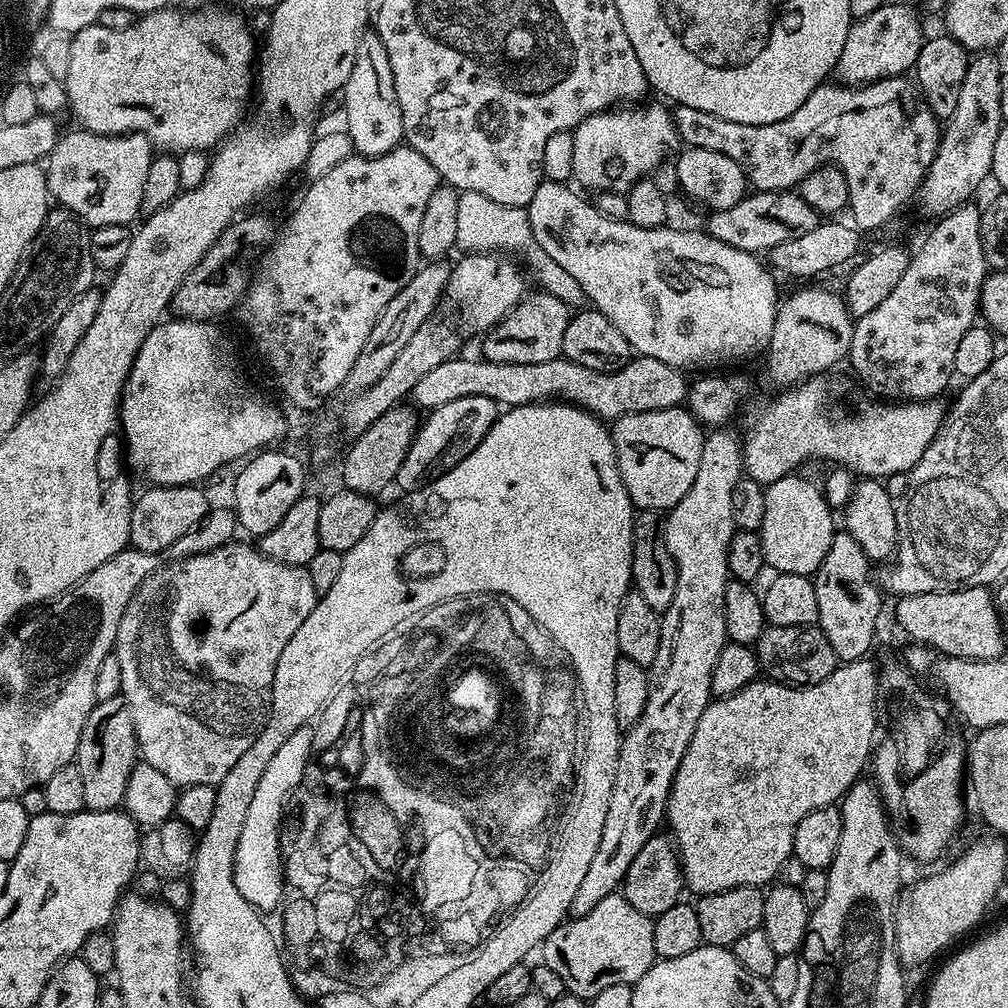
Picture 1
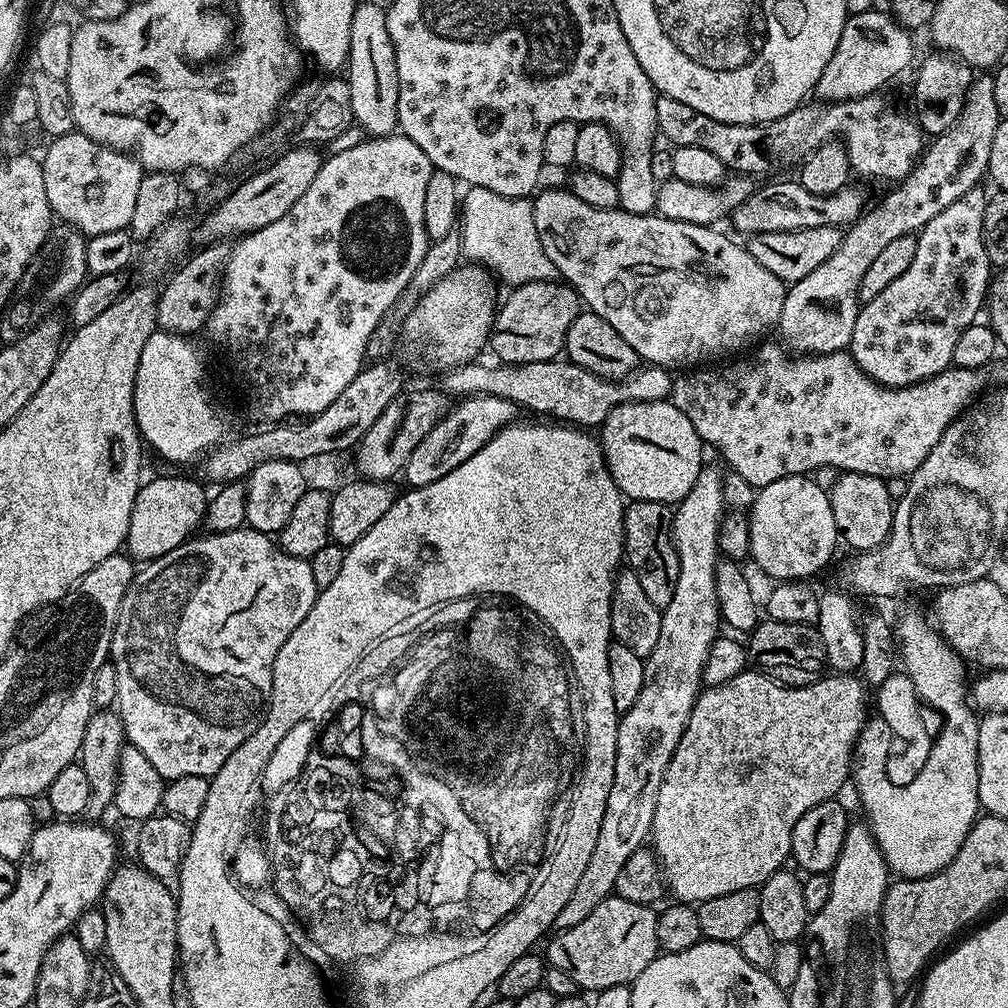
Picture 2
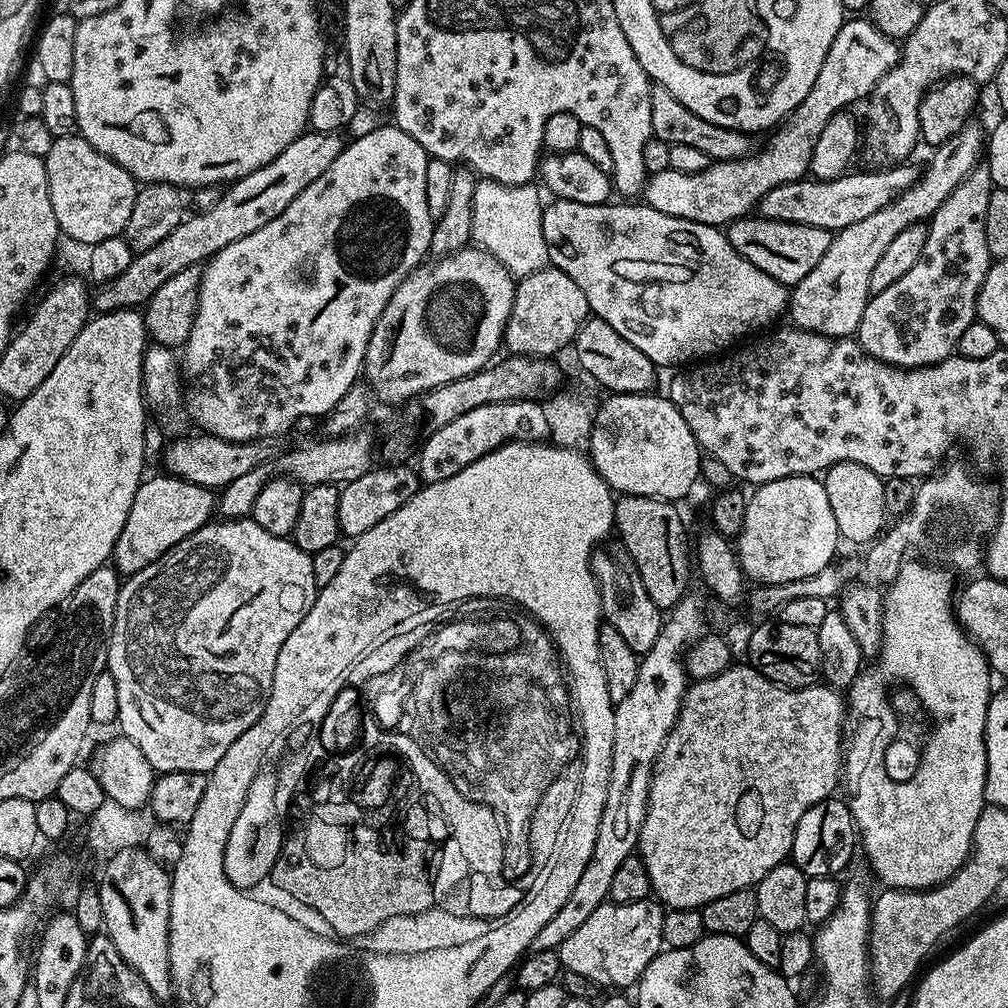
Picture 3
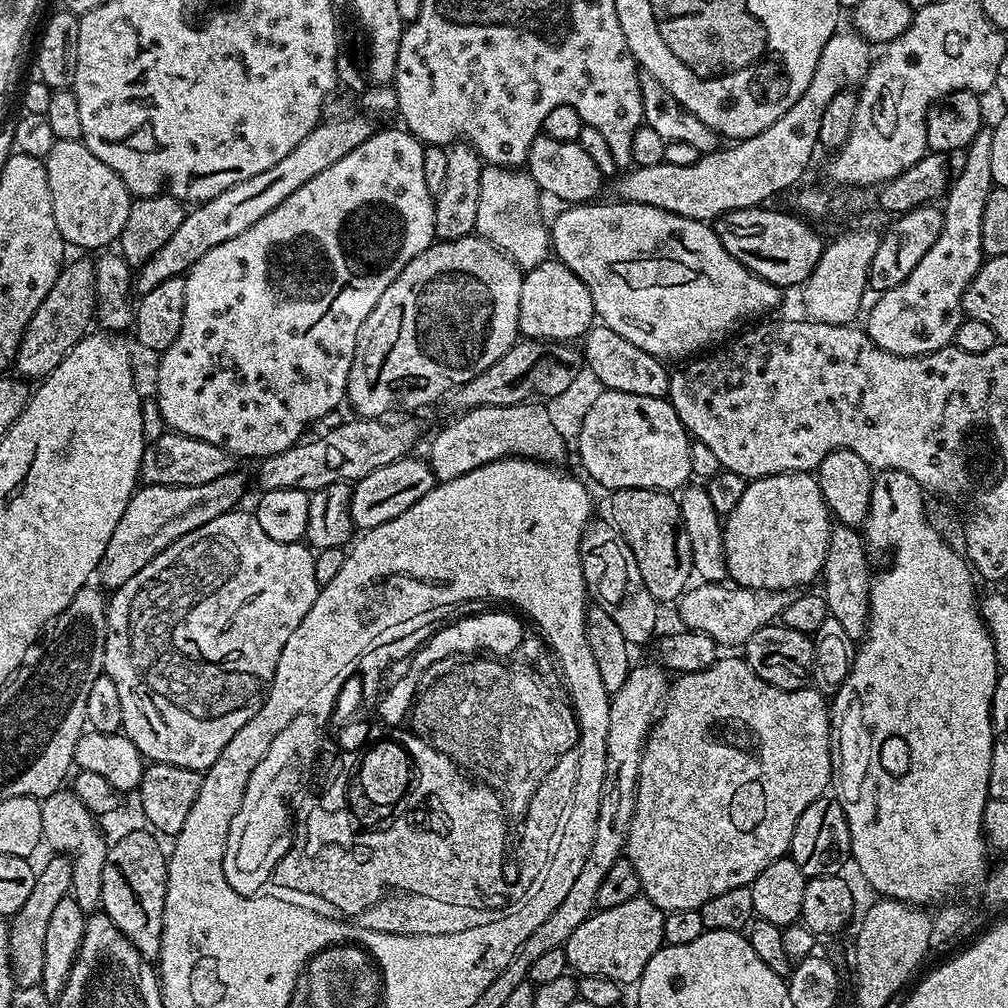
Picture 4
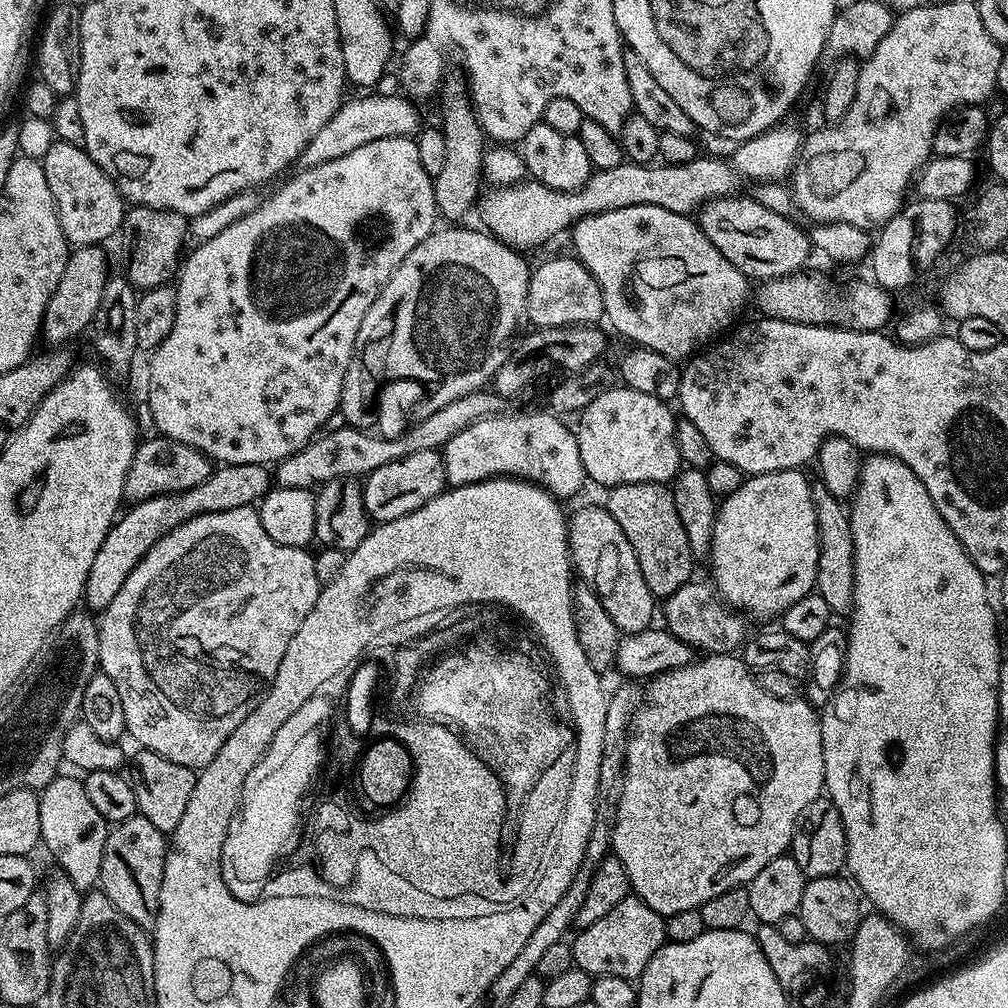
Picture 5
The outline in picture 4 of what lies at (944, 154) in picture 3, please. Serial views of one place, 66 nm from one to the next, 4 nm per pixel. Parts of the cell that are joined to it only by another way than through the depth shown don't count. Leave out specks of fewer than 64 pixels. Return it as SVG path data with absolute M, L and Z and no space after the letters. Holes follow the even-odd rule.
M860 228L857 232L844 232L837 240L829 239L824 245L818 266L809 274L802 285L804 291L804 312L807 319L823 324L852 324L860 312L864 292L869 291L868 271L874 254L878 251L881 233Z

